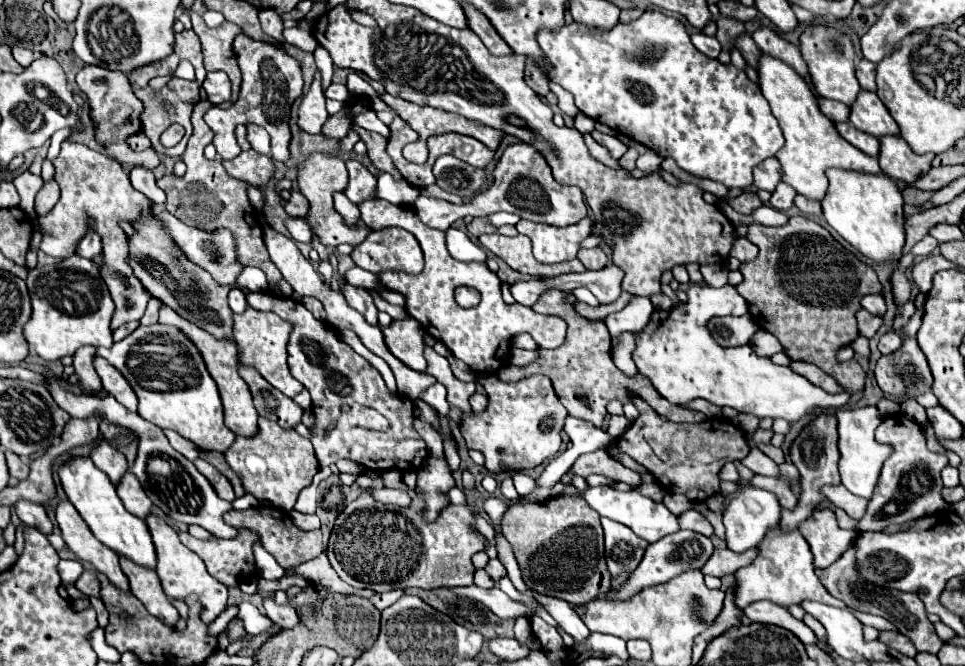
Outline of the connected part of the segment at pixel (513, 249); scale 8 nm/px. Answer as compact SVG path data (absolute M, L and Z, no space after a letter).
M483 234L479 236L481 246L491 250L495 256L505 260L513 270L521 274L537 274L541 280L555 278L567 272L585 272L579 260L559 262L559 264L541 264L537 262L532 253L532 244L527 236L507 238L501 234Z

